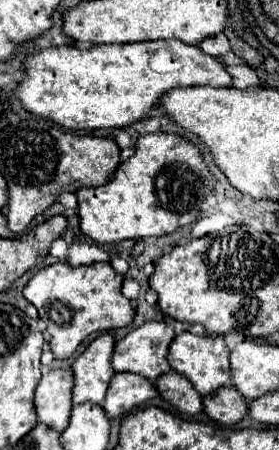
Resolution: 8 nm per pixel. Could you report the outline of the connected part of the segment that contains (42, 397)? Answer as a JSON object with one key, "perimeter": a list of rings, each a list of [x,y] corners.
{"perimeter":[[[47,371],[35,389],[35,411],[39,423],[63,431],[71,415],[71,371]]]}

